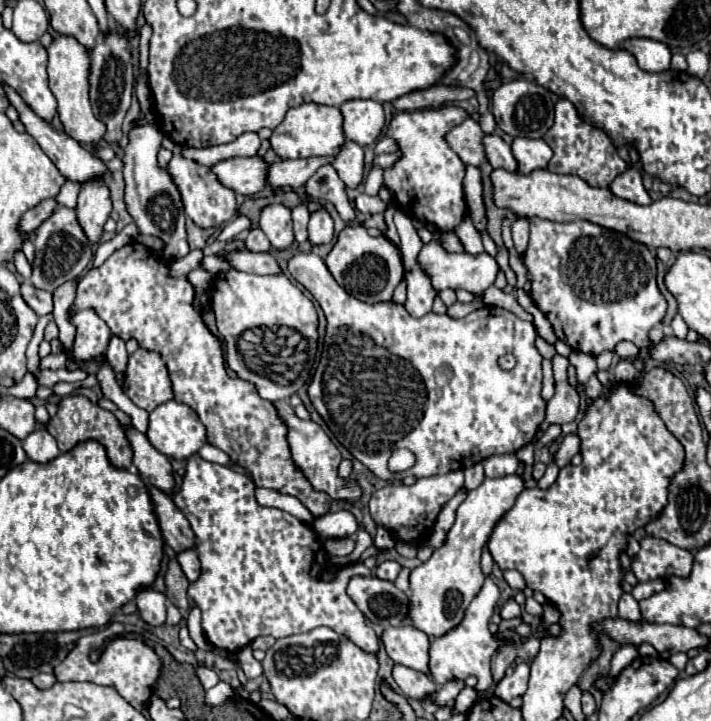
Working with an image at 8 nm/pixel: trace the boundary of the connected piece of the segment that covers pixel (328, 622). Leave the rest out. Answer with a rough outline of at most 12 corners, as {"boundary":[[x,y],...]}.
{"boundary":[[199,455],[173,503],[195,533],[187,593],[237,653],[325,625],[377,653],[315,531]]}

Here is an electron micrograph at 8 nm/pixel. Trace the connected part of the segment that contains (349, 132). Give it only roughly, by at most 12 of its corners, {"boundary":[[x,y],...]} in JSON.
{"boundary":[[353,99],[339,109],[345,139],[375,143],[385,125],[381,103]]}

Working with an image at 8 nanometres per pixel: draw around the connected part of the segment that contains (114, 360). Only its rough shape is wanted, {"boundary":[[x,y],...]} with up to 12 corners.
{"boundary":[[111,333],[105,357],[117,373],[127,365],[127,349],[121,337]]}

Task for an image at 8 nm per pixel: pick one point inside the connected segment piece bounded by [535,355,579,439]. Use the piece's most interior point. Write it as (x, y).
(563, 407)

